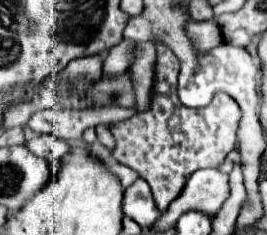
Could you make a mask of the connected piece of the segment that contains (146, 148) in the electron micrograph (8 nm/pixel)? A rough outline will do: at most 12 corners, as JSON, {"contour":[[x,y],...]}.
{"contour":[[156,46],[150,108],[110,126],[112,158],[156,206],[234,148],[240,108],[180,104],[180,60]]}

